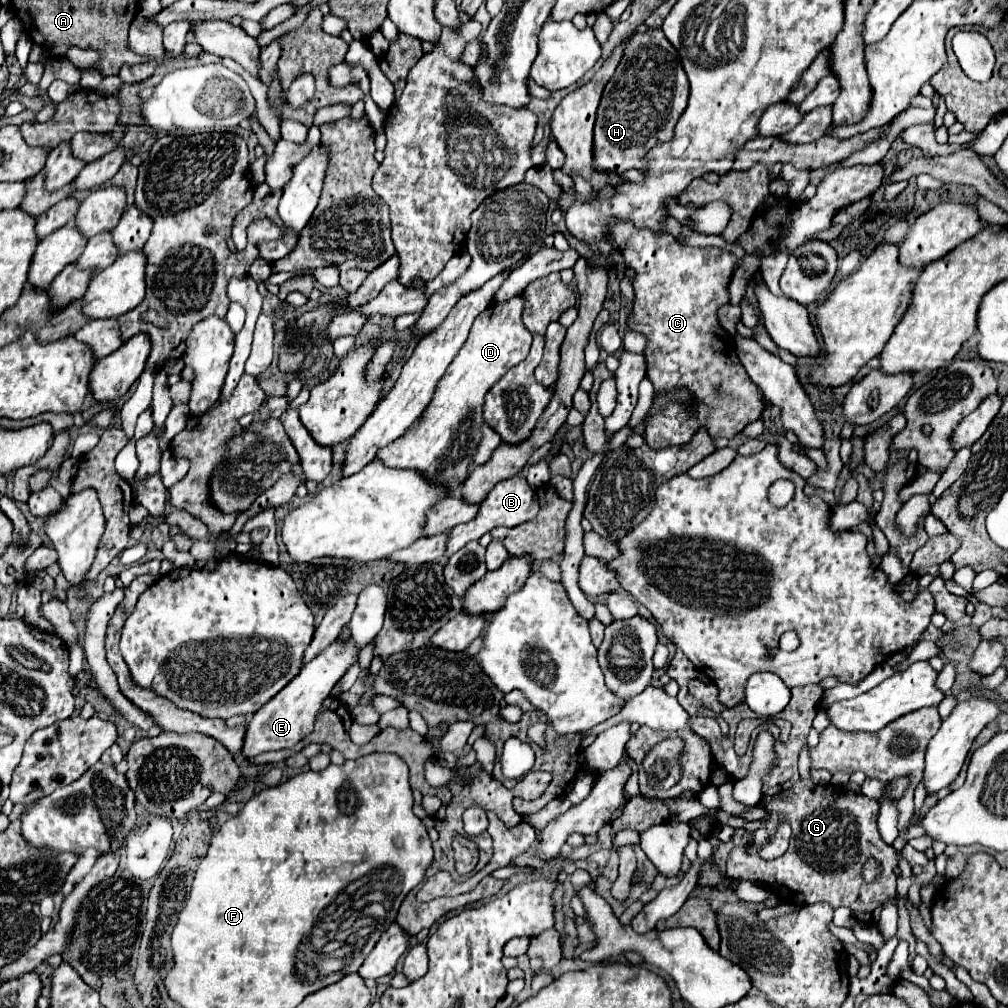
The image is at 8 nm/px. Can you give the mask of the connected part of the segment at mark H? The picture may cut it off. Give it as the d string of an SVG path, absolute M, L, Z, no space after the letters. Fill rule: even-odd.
M662 30L636 32L626 44L626 54L618 64L614 76L608 80L598 106L594 124L594 170L616 172L616 174L622 174L630 168L642 170L646 154L656 144L672 140L674 126L680 114L686 110L686 104L688 104L688 78L684 74L676 50L670 46L670 42L666 42Z

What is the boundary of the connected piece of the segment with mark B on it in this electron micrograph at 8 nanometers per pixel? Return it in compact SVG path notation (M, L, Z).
M510 478L506 482L500 482L498 486L494 486L494 490L488 494L486 502L480 504L478 508L478 514L474 520L470 520L468 524L462 524L462 526L456 526L454 530L448 532L448 540L446 540L446 552L444 556L438 560L446 560L450 558L458 548L462 548L466 542L470 540L480 540L486 532L490 532L492 528L496 526L518 526L530 518L534 518L534 514L538 514L538 498L534 498L534 486L530 486L524 478Z

